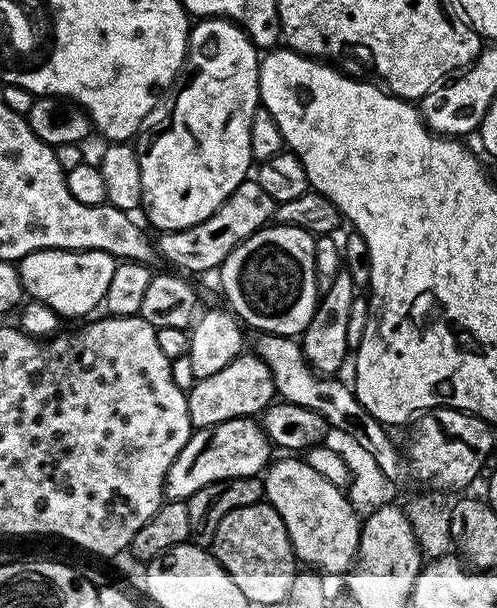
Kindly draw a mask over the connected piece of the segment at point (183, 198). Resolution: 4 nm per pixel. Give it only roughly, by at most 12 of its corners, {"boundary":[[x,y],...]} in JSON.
{"boundary":[[231,19],[188,33],[134,139],[142,215],[206,221],[254,167],[260,60]]}

